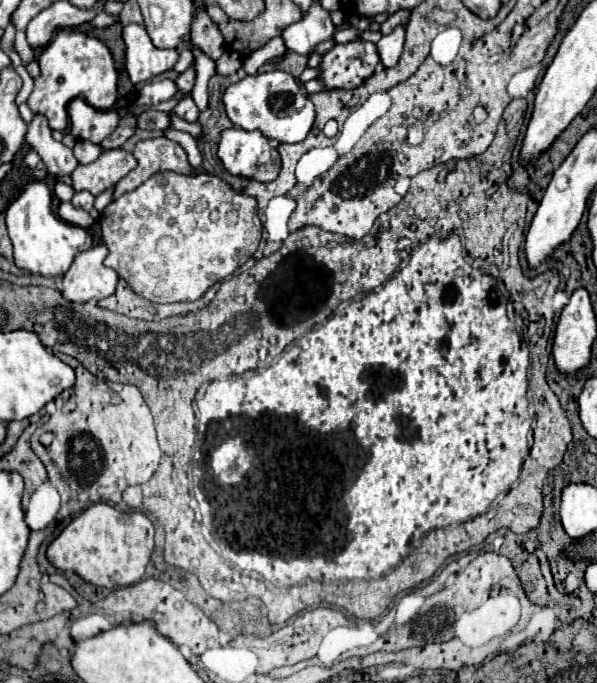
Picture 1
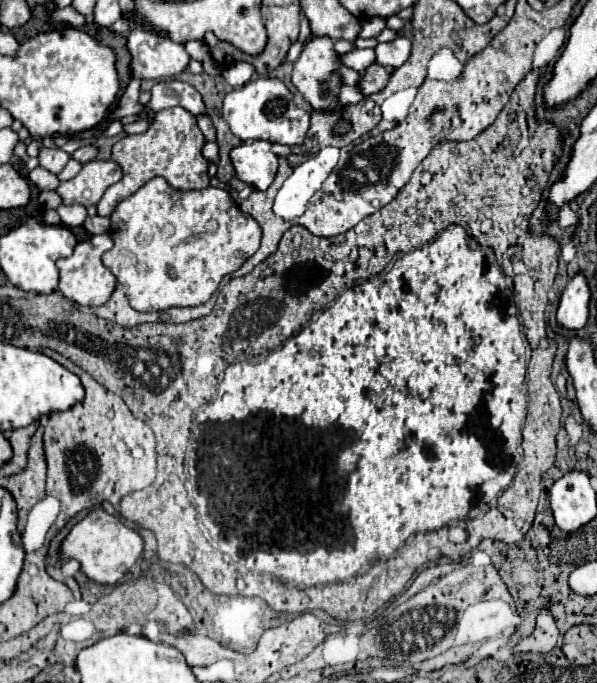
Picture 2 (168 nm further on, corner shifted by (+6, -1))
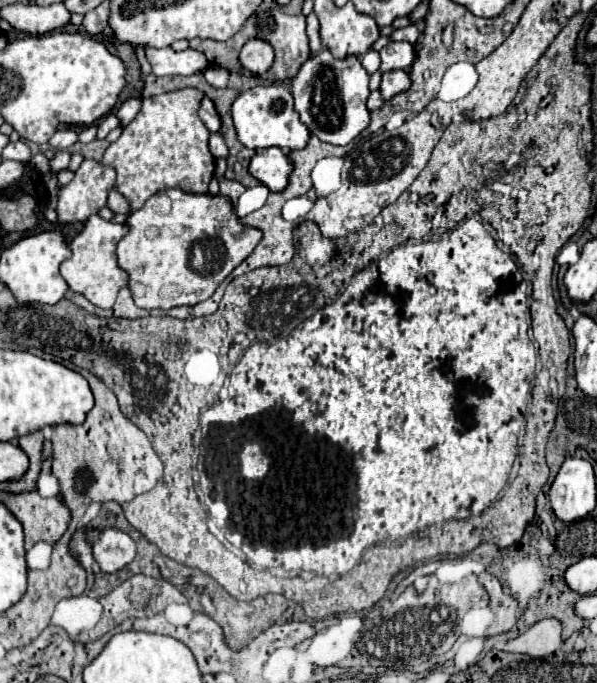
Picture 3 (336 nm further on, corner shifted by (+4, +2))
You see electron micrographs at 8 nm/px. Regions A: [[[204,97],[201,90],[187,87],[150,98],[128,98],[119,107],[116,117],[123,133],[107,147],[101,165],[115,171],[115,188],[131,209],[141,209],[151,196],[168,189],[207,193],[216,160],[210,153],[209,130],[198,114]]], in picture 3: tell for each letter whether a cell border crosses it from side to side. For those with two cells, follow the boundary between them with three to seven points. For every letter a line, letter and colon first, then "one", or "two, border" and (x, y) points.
A: two, border (142, 98), (135, 116), (123, 127)

